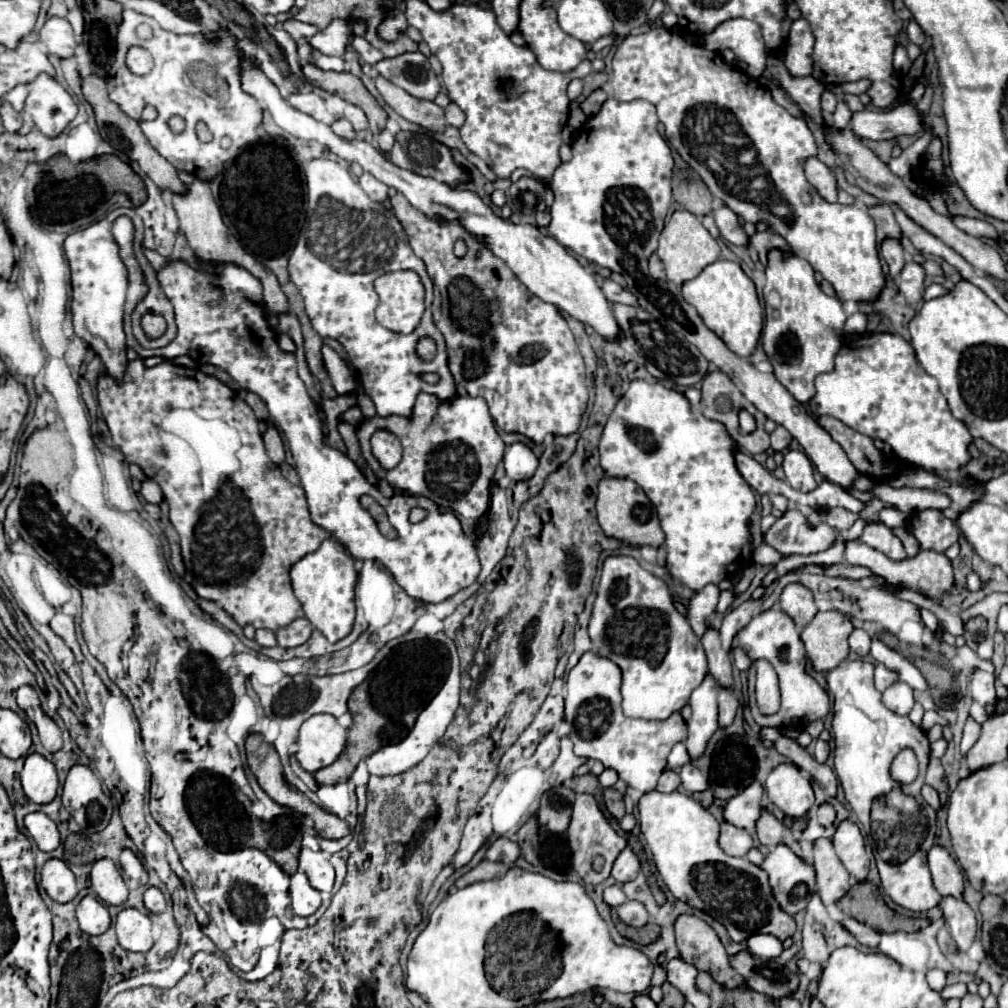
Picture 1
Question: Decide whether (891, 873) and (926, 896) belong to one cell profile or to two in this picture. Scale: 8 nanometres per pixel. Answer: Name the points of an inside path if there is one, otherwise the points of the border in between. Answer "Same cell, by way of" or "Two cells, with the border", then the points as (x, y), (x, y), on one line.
Same cell, by way of (914, 887)

